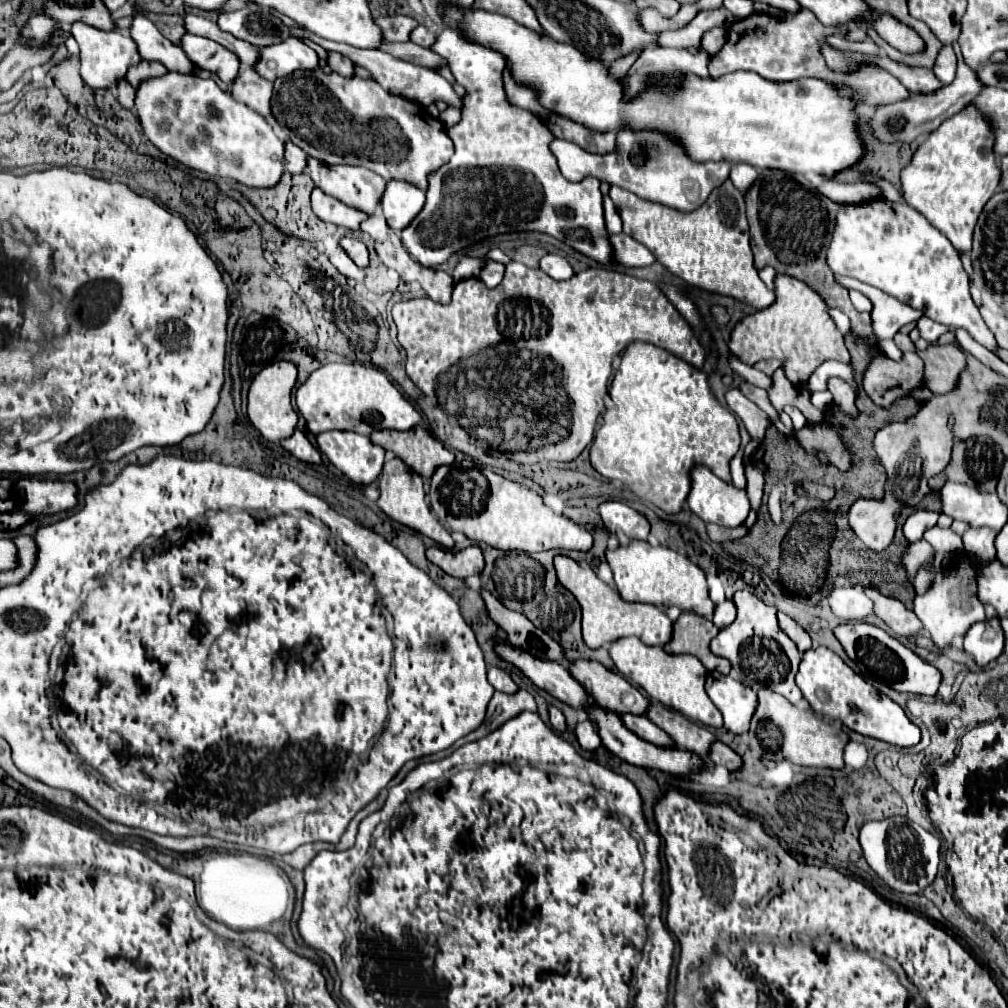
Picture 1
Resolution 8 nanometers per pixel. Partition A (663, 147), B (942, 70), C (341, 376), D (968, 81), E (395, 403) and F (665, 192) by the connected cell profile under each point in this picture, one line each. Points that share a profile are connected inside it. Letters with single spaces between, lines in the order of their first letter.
A F
B
C E
D

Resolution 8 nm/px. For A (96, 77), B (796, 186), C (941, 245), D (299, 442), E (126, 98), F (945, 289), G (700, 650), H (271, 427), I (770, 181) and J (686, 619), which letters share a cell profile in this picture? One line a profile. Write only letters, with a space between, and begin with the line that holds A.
A
B I
C F
D
E
G J
H

